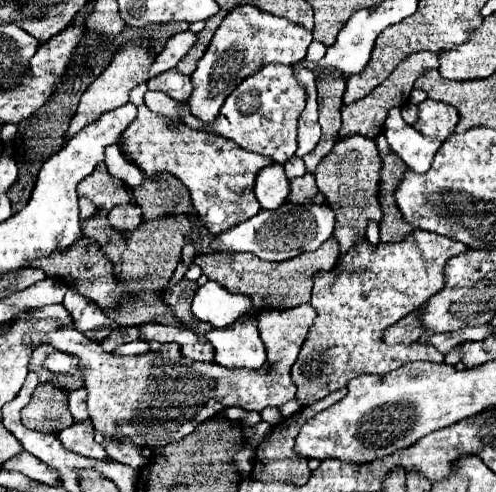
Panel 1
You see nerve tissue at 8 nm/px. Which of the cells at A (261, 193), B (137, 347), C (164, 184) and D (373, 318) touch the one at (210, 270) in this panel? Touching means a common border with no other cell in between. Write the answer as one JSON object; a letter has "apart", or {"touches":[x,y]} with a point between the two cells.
{"A":"apart","B":"apart","C":"apart","D":{"touches":[319,271]}}

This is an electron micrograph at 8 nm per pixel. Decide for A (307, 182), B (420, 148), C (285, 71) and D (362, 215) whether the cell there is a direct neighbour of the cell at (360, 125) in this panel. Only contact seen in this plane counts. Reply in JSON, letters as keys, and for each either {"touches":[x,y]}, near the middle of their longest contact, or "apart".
{"A":"apart","B":{"touches":[387,116]},"C":"apart","D":{"touches":[357,135]}}

